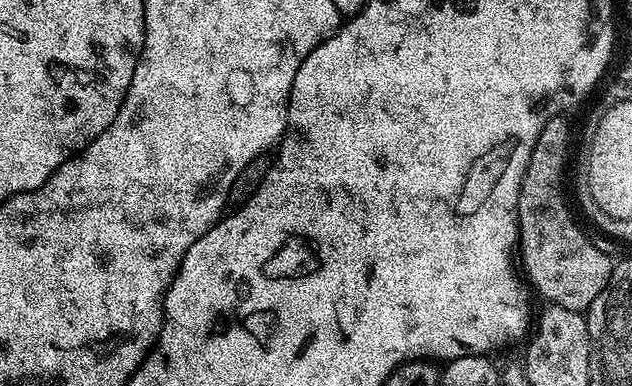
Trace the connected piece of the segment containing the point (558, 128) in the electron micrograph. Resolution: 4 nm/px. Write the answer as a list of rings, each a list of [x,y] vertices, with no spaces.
[[[565,114],[552,116],[532,149],[518,198],[518,247],[520,267],[529,286],[537,294],[539,291],[547,304],[584,313],[608,285],[612,259],[578,228],[562,196],[562,174],[570,151],[570,123],[566,118]]]

